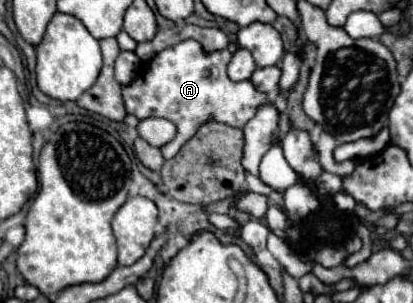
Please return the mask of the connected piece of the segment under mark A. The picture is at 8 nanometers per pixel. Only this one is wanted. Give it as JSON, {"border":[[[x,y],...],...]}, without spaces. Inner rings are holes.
{"border":[[[186,39],[162,49],[146,63],[144,71],[140,71],[132,83],[122,87],[128,113],[136,115],[138,119],[162,117],[176,125],[176,137],[168,145],[160,147],[166,159],[172,159],[204,121],[216,119],[232,127],[244,127],[256,115],[260,105],[270,103],[268,95],[260,93],[250,81],[232,81],[226,75],[226,65],[230,59],[232,53],[228,49],[206,53],[198,41]]]}

